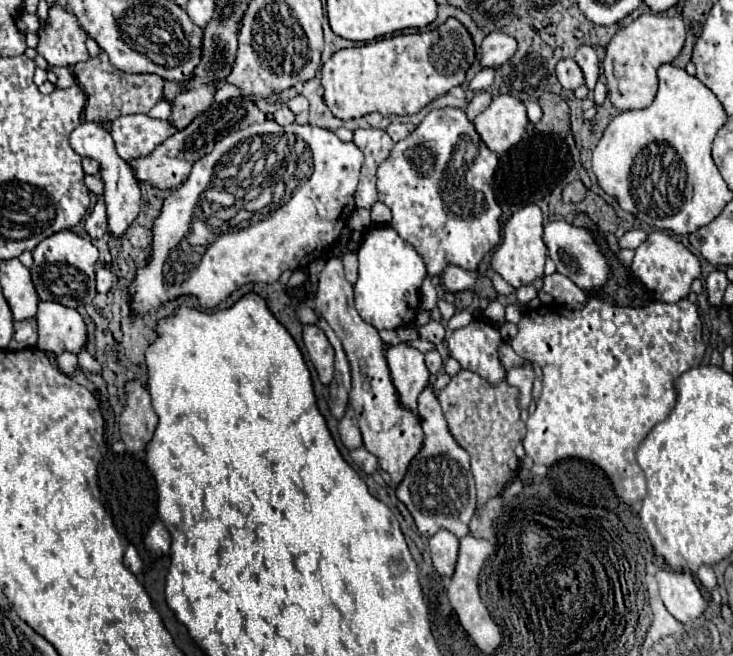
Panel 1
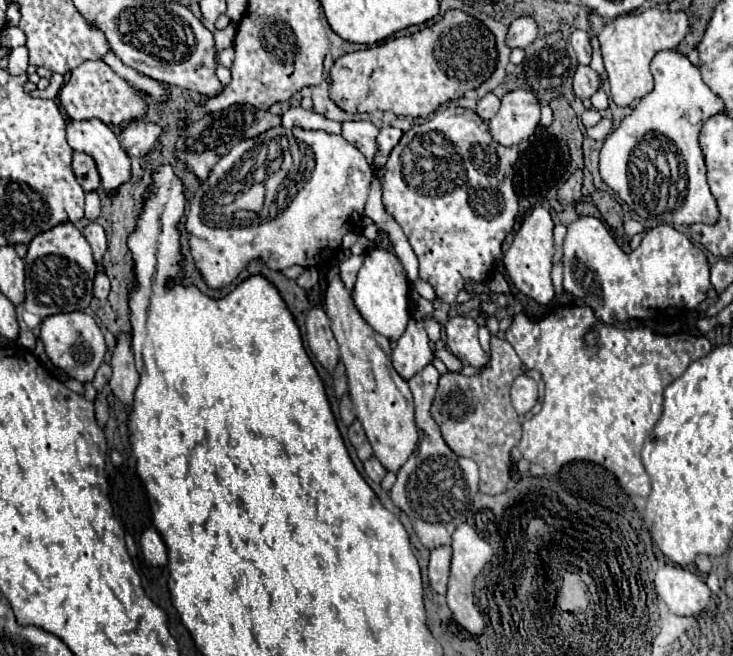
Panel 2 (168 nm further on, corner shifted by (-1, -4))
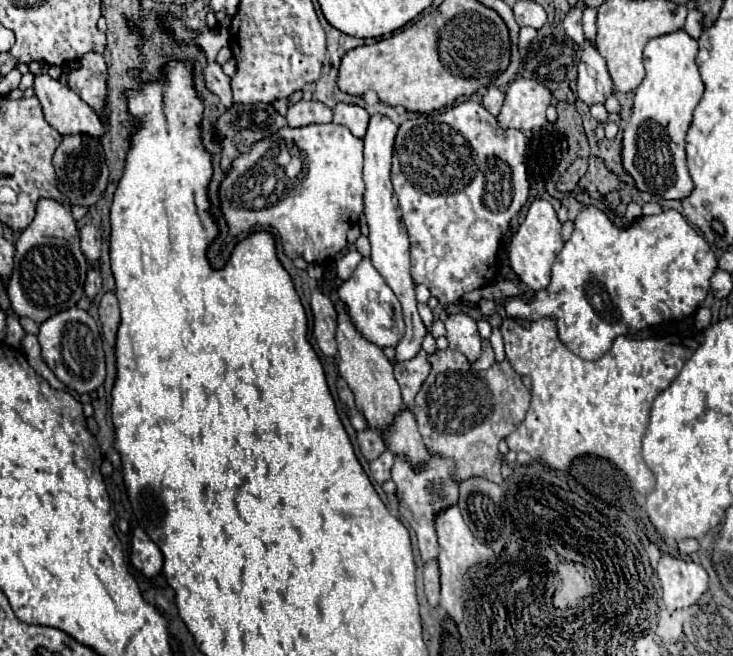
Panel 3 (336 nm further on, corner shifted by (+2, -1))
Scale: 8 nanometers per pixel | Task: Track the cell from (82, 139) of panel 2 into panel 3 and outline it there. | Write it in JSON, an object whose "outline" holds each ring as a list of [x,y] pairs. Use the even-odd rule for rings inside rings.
{"outline":[[[47,73],[35,75],[33,89],[43,107],[45,121],[61,135],[69,135],[69,131],[85,131],[87,135],[97,137],[103,135],[105,129],[97,113],[61,81],[49,77]]]}

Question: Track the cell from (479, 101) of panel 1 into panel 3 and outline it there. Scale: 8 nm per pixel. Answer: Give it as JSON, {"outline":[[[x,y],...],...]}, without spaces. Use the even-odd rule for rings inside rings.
{"outline":[[[495,85],[487,87],[487,91],[485,91],[485,95],[483,95],[483,107],[485,107],[491,115],[499,115],[503,101],[505,101],[505,95],[503,95]]]}

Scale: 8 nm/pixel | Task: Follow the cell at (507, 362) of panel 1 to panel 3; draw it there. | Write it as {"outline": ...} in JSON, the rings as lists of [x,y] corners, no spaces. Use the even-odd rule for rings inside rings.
{"outline":[[[455,349],[429,353],[427,361],[431,371],[413,403],[413,415],[427,449],[455,463],[453,479],[457,483],[469,477],[485,477],[501,483],[501,455],[497,445],[525,419],[531,405],[529,389],[507,361],[493,363],[487,371],[475,371],[465,355]]]}

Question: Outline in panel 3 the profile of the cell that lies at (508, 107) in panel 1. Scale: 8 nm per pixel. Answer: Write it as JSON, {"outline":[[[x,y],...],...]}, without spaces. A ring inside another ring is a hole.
{"outline":[[[515,79],[509,83],[505,103],[499,113],[501,127],[509,129],[537,129],[545,123],[545,111],[551,105],[551,91],[535,79]]]}

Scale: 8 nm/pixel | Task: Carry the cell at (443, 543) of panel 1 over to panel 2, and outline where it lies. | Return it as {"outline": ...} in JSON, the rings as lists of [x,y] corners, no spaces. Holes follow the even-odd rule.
{"outline":[[[438,546],[430,552],[428,578],[430,578],[430,586],[438,594],[446,594],[446,584],[448,584],[448,576],[450,576],[450,560],[452,560],[450,546]]]}

